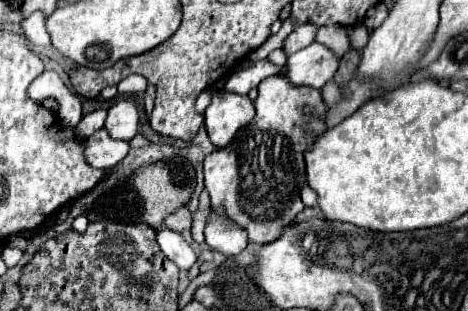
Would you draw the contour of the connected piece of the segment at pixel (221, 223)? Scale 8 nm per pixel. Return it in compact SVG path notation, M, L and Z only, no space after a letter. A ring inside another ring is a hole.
M214 210L210 214L210 222L206 224L204 236L206 244L224 256L236 256L248 244L246 232L240 226L234 226L234 222L228 222L226 216L214 214Z

